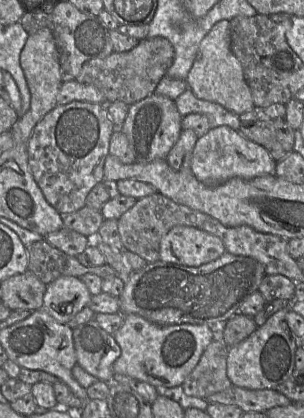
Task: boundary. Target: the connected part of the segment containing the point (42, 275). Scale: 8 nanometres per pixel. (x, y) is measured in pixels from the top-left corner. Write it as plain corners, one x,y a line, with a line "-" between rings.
42,239
25,245
28,255
28,270
46,285
62,276
80,277
93,273
101,278
116,275
109,265
84,266
75,256
70,256

